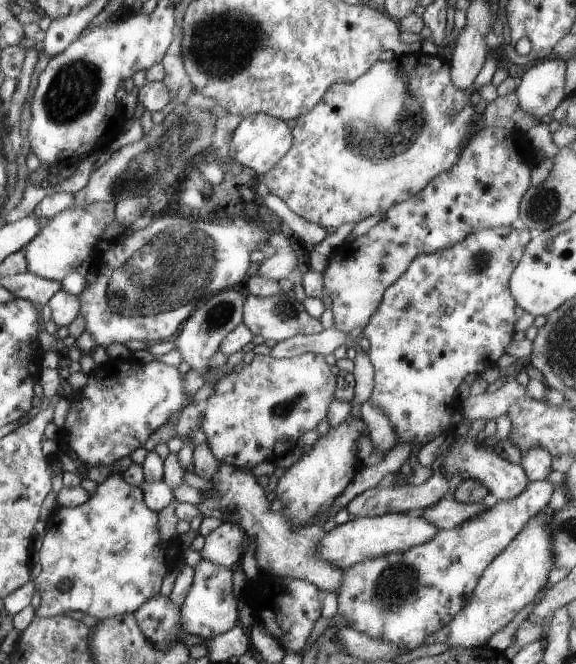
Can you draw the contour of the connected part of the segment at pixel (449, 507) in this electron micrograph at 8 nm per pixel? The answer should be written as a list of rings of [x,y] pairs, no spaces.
[[[493,495],[485,496],[479,503],[458,503],[453,498],[441,497],[431,506],[426,506],[423,510],[411,509],[406,513],[421,517],[432,524],[436,529],[452,529],[457,523],[479,514],[483,509],[490,507],[497,500]]]

